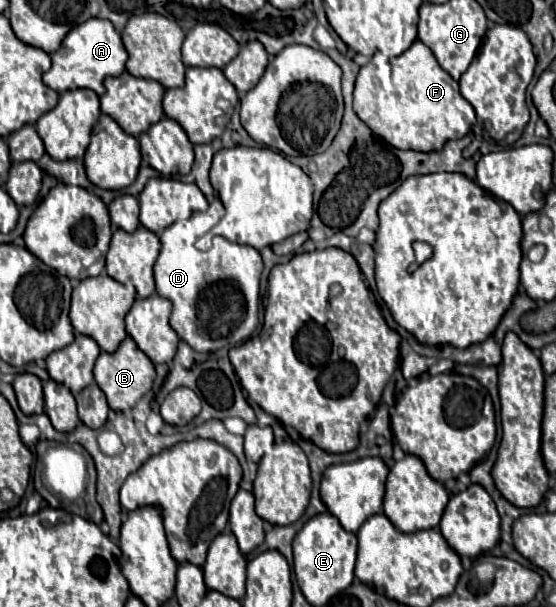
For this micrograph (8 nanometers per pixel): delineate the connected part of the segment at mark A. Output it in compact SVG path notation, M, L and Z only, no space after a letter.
M90 18L78 26L74 26L62 46L52 54L52 68L42 76L44 84L50 86L56 92L76 90L76 88L90 88L98 96L106 92L104 78L106 76L120 76L124 72L128 56L124 50L124 44L120 40L120 34L114 30L110 20L104 18Z

